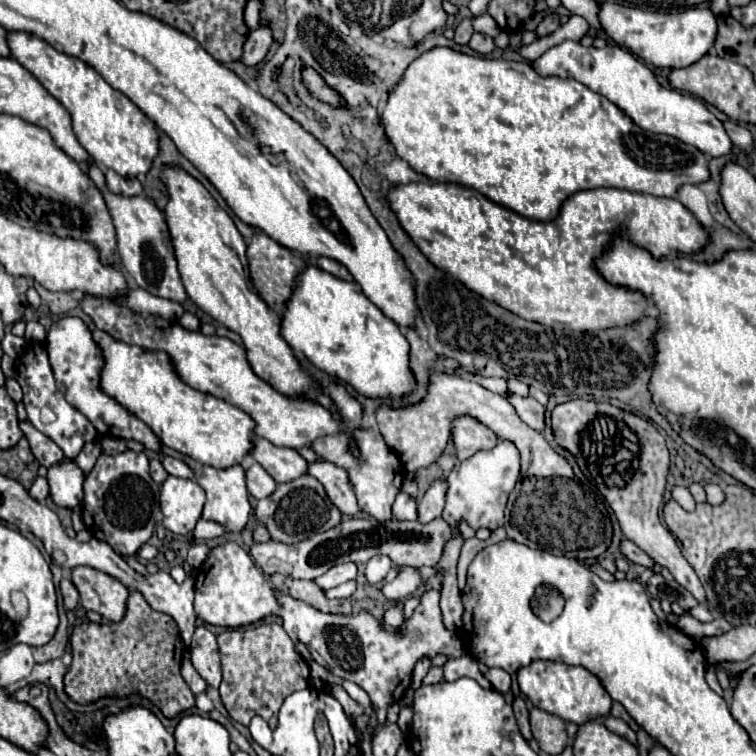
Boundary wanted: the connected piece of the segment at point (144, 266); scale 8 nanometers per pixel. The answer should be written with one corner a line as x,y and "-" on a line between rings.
92,164
90,168
84,166
84,172
94,180
94,184
104,192
106,204
110,208
112,214
112,222
116,226
116,236
118,236
118,252
122,258
122,266
126,268
126,272
136,280
136,284
142,290
148,290
154,296
160,298
168,298
172,302
186,302
188,294
182,286
180,280
180,272
178,272
178,262
174,256
174,248
172,248
172,236
166,224
164,214
156,208
156,204
144,196
112,196
106,190
104,184
104,174
98,170
96,164

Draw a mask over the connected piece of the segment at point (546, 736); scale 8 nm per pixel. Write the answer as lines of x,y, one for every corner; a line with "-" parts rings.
532,708
530,710
530,724
532,724
532,734
540,744
540,750
546,754
560,754
566,744
568,744
568,736
566,736
566,728
564,728
564,720
540,710
540,708

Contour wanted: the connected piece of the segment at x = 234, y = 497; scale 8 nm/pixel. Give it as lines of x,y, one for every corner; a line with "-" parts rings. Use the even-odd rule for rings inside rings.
234,464
230,468
214,468
214,466
202,466
198,468
198,476
196,482
204,488
206,492
206,504
204,504
204,518
206,520
216,520
220,524
224,524
230,532
240,532
246,522
248,522
248,512
252,510
252,506
248,506
248,488
246,488
246,472
242,468
242,464

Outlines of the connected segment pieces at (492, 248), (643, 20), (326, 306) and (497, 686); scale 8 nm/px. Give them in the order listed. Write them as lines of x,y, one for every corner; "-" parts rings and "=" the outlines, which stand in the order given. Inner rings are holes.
410,182
396,184
386,194
390,210
400,220
420,252
440,270
448,272
454,280
462,282
478,296
510,310
512,314
560,330
604,330
624,326
638,320
646,308
646,298
640,292
608,284
594,268
594,258
608,246
616,228
622,228
630,240
644,246
652,256
670,256
672,252
692,254
708,240
702,224
674,198
656,198
650,194
618,190
618,188
592,188
580,190
564,200
560,214
554,220
538,222
524,218
504,206
494,204
478,190
460,184
442,182
=
606,2
600,8
600,22
606,34
628,48
632,54
640,56
648,64
664,66
664,68
684,68
698,62
702,56
714,48
716,40
716,16
710,8
690,7
678,14
666,12
644,12
640,8
626,8
621,4
=
308,266
298,276
298,286
288,300
288,308
282,318
282,336
294,352
300,352
316,368
326,372
330,378
350,384
358,394
366,398
394,398
402,400
416,388
416,378
410,370
410,344
400,328
382,314
362,292
356,282
344,282
340,278
320,272
320,268
=
490,668
490,670
488,670
484,676
488,676
488,680
492,682
494,690
498,690
500,694
506,694
506,692
510,692
512,678
510,678
510,674
508,674
506,670
502,670
502,668

